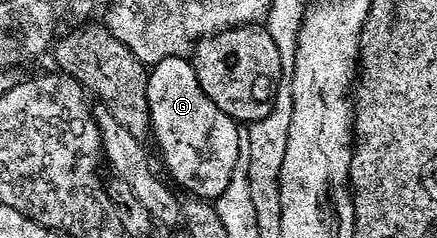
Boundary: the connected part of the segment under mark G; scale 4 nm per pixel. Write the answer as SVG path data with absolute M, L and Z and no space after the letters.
M186 56L164 58L149 69L148 110L152 140L158 143L162 164L170 171L169 179L179 189L182 187L183 193L214 202L232 178L239 125L204 94L194 65Z

